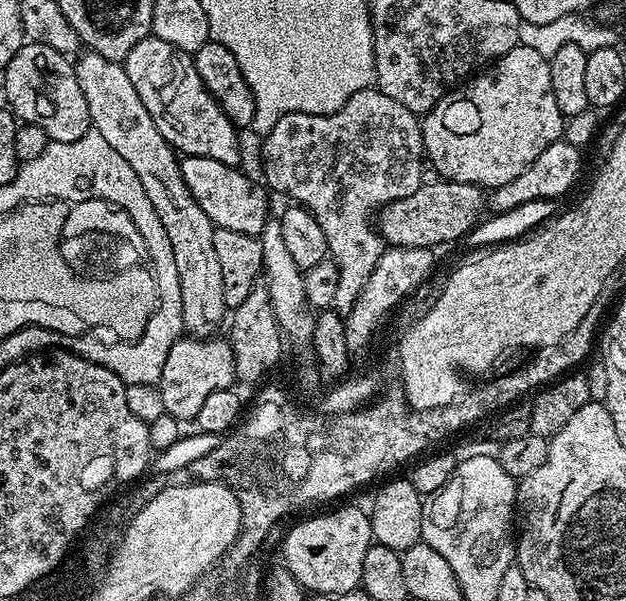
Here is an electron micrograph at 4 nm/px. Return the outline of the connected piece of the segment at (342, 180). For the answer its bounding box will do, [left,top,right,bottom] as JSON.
[264,86,426,317]

